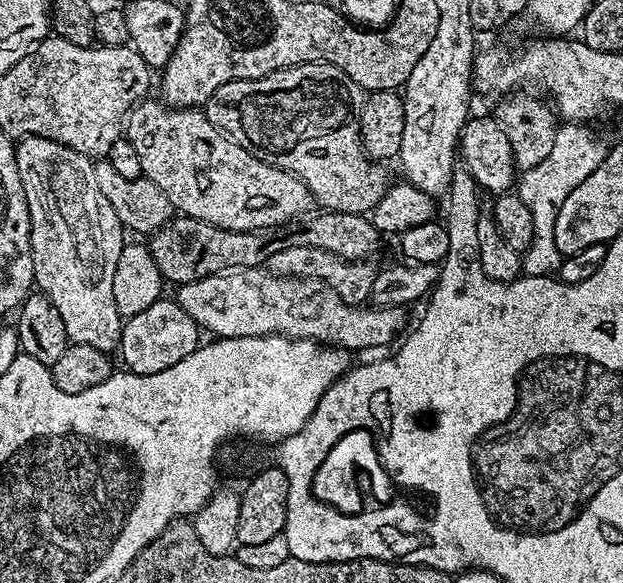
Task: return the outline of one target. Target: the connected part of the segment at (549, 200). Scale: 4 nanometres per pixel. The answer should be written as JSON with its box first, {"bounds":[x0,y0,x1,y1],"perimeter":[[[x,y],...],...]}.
{"bounds":[517,123,605,247],"perimeter":[[[579,123],[560,124],[557,131],[557,139],[553,139],[553,151],[549,156],[541,159],[541,163],[535,169],[528,169],[518,178],[517,192],[520,199],[529,207],[529,213],[533,215],[533,229],[535,245],[541,247],[547,241],[552,240],[555,232],[556,207],[569,195],[577,183],[581,183],[603,161],[605,144],[599,137],[593,134]]]}

